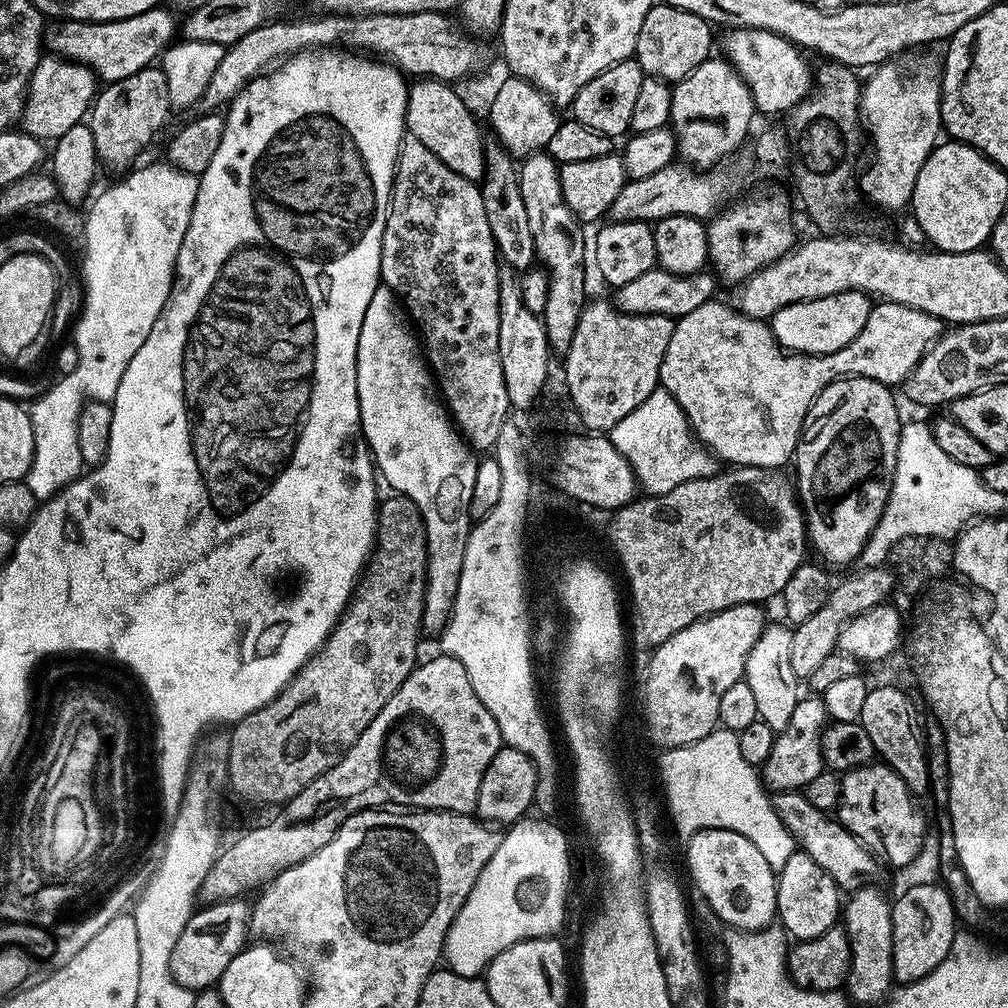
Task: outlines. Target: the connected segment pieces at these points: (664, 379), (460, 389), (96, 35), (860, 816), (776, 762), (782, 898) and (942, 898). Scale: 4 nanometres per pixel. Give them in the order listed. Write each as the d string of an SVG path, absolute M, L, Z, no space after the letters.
M709 302L698 306L698 310L690 310L690 314L679 317L676 320L674 334L670 334L670 346L666 346L666 358L662 358L659 387L665 388L676 399L678 406L682 406L682 410L688 419L688 425L691 426L692 431L696 434L696 439L716 457L717 461L724 463L725 460L725 465L742 468L783 469L785 467L783 464L787 460L789 463L795 457L796 443L800 437L800 428L804 424L806 414L810 410L810 406L818 398L818 394L822 394L822 390L826 390L826 386L830 386L836 380L843 380L845 376L870 378L889 386L903 385L905 378L914 370L914 366L918 366L918 362L923 358L924 352L940 337L941 332L945 331L946 328L945 321L940 320L937 316L931 316L901 304L876 302L873 303L870 310L870 318L866 318L866 326L862 326L862 330L858 330L855 338L846 346L842 346L842 350L834 350L830 354L822 354L821 356L807 356L801 352L787 352L781 348L778 341L774 338L771 327L765 321L745 316L743 312L735 307L729 306L727 308L724 304L716 303Z
M411 134L405 135L404 143L400 146L400 157L396 160L396 173L392 179L392 197L388 200L388 217L382 230L382 250L380 251L380 279L383 287L388 288L400 301L405 313L414 321L415 331L422 341L422 352L428 361L428 367L438 385L439 395L446 405L451 419L459 433L468 443L469 448L484 454L487 450L495 449L498 434L502 434L502 426L509 423L510 405L506 390L506 380L503 378L502 361L499 358L499 274L502 267L496 252L496 243L490 234L490 222L486 222L486 206L482 206L480 184L475 180L462 178L462 174L454 174L438 154L430 154L418 138Z
M157 6L142 14L134 14L121 20L61 20L49 23L44 30L43 43L49 53L73 60L75 64L84 64L90 71L96 73L101 81L111 82L130 78L130 74L138 74L138 70L149 67L152 60L161 55L164 49L173 43L172 35L178 32L178 20L167 7Z
M883 762L864 764L843 773L838 819L872 850L873 856L883 863L885 860L896 868L904 868L915 862L924 844L924 816L912 800L915 800L913 793L894 769Z
M805 695L798 702L798 706L794 706L790 726L777 735L770 750L770 758L762 765L762 780L769 789L804 790L810 782L814 782L814 778L818 778L820 772L825 771L820 735L824 733L828 719L828 711L824 708L823 699L819 695Z
M797 850L776 877L776 914L793 941L818 938L826 930L837 927L842 916L842 890L814 858Z
M939 883L910 885L892 904L895 983L903 986L926 978L926 974L948 957L957 931L956 911L943 886Z

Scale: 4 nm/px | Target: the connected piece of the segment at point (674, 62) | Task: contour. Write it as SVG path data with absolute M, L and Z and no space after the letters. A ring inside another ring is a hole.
M666 2L653 3L642 22L642 30L638 30L634 58L640 63L645 77L656 77L665 82L679 82L713 55L712 31L713 25L698 14L690 14Z

